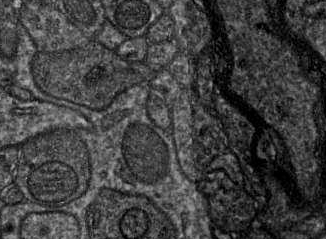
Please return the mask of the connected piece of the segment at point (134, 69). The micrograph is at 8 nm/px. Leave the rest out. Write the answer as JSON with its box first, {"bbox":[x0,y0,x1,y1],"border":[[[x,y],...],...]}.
{"bbox":[32,38,156,110],"border":[[[95,38],[87,45],[61,52],[37,51],[32,60],[32,75],[38,87],[55,98],[62,98],[94,110],[108,107],[115,96],[128,87],[149,82],[156,71],[145,61],[131,62]]]}

